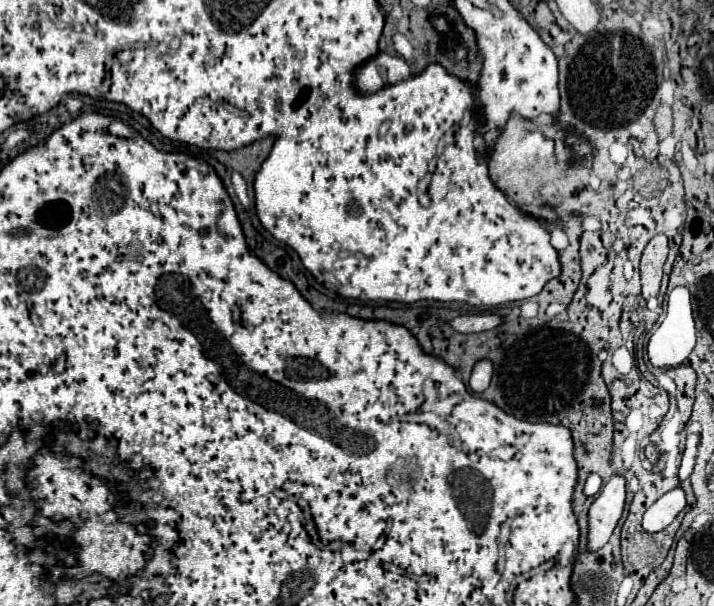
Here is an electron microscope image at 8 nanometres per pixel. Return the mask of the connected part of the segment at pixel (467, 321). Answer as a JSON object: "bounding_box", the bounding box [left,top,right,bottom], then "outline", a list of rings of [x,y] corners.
{"bounding_box":[449,314,501,334],"outline":[[[467,314],[467,316],[453,318],[449,324],[453,330],[461,334],[471,334],[471,332],[483,332],[499,326],[501,318],[495,314]]]}

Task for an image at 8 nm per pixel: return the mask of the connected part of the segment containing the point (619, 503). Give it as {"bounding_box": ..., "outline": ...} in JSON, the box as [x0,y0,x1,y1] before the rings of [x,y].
{"bounding_box":[587,476,625,552],"outline":[[[613,476],[597,494],[589,508],[587,522],[587,550],[595,552],[603,548],[613,534],[625,506],[625,480],[623,476]]]}

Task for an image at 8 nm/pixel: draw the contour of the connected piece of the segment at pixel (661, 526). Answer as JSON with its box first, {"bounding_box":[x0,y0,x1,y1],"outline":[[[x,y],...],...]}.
{"bounding_box":[655,488,685,532],"outline":[[[675,488],[659,498],[659,518],[655,518],[655,532],[665,530],[673,518],[685,508],[685,494],[681,488]]]}

